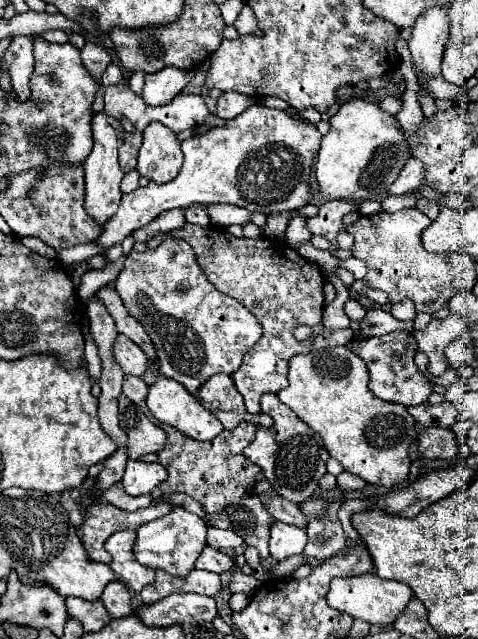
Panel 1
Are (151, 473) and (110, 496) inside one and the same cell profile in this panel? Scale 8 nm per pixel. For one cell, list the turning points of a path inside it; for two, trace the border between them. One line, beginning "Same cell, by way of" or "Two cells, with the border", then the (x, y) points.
Two cells, with the border (121, 481), (124, 490), (130, 496), (141, 497), (151, 495)

